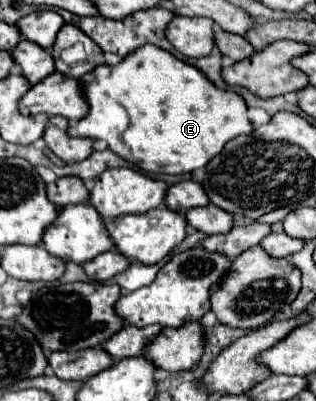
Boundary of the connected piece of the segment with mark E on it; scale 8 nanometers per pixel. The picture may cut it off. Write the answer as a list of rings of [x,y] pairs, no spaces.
[[[155,45],[131,51],[131,55],[123,57],[117,65],[95,67],[95,71],[91,71],[91,79],[81,83],[81,89],[89,105],[89,113],[75,125],[69,125],[69,137],[105,141],[107,149],[141,167],[145,173],[191,173],[199,167],[205,167],[227,141],[253,131],[251,121],[247,119],[247,105],[243,97],[233,91],[217,89],[197,67],[183,63],[169,51],[163,51]]]

